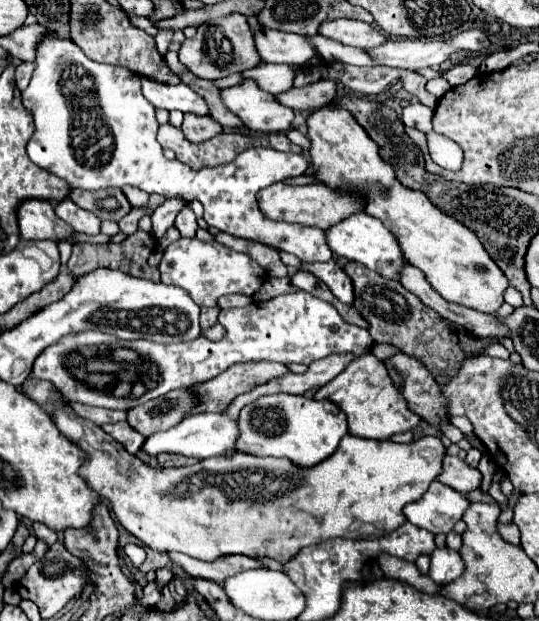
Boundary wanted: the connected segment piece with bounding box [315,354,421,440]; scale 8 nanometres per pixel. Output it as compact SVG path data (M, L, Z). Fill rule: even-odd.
M365 354L361 358L355 358L337 378L333 378L329 384L321 386L315 394L317 400L331 400L335 402L345 414L349 422L349 434L361 436L361 438L373 438L373 440L387 440L389 436L403 432L403 426L417 426L421 418L413 414L401 398L399 390L393 386L387 368L381 360L377 360L373 354Z

